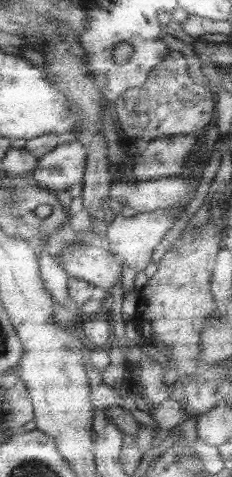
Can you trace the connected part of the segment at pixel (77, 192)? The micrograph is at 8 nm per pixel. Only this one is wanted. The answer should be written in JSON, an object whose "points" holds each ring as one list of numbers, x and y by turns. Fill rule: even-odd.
{"points":[[71,139,66,145,61,145,51,153,40,158,39,167,28,175,29,180,36,181,41,188,58,193,69,191,72,197,82,197,86,187,86,171,89,167,90,153,87,147,77,139]]}

